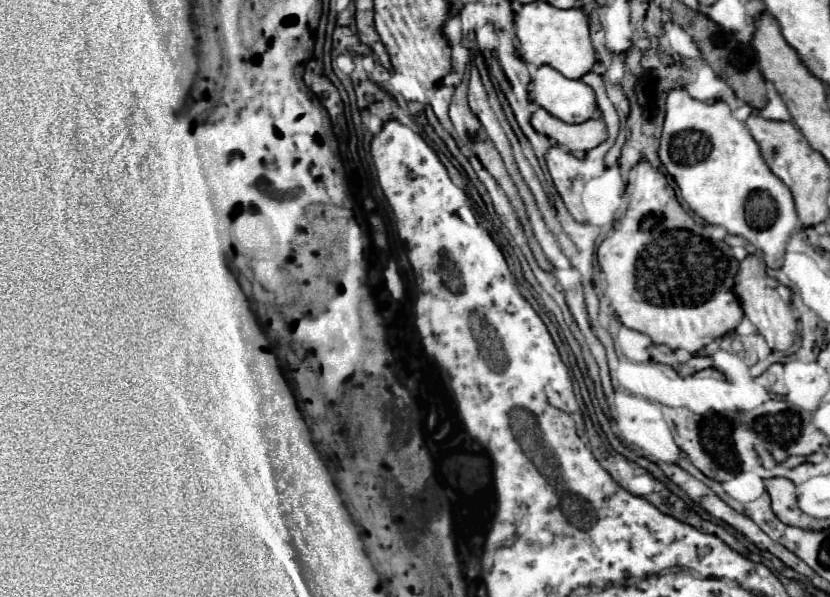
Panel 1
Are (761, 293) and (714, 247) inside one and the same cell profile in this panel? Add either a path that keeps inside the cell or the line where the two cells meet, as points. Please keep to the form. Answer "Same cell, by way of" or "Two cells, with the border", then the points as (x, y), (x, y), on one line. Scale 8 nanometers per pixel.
Two cells, with the border (738, 264), (738, 268), (736, 269), (737, 275), (735, 276), (734, 291), (736, 292), (736, 295), (738, 296), (741, 305)

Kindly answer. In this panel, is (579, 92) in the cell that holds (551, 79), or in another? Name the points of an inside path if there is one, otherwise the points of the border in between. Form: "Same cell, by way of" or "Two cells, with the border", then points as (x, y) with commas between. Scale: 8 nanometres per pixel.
Same cell, by way of (565, 87)

